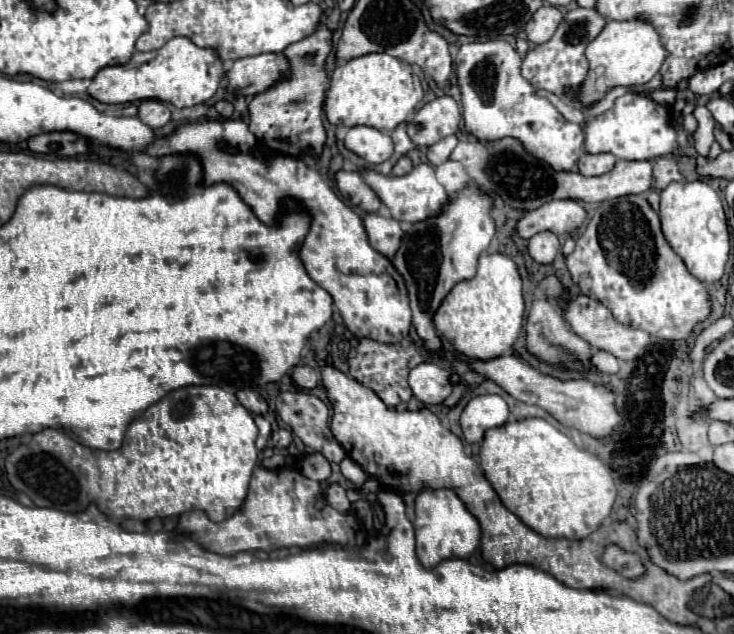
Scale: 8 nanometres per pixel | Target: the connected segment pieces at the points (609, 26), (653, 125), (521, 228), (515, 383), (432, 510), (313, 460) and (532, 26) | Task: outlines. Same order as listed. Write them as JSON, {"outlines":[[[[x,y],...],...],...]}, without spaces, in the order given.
{"outlines":[[[[645,19],[631,21],[607,21],[603,31],[597,35],[593,43],[589,43],[585,51],[589,59],[589,75],[579,91],[581,105],[589,105],[599,101],[613,87],[633,87],[645,85],[651,81],[655,73],[659,73],[663,61],[669,57],[669,51],[663,47],[657,29]]],[[[627,93],[615,99],[615,105],[603,115],[585,121],[585,151],[589,153],[613,153],[617,159],[655,159],[659,155],[673,153],[677,143],[677,131],[671,125],[671,111],[667,105],[659,105],[647,97]]],[[[573,199],[549,201],[533,211],[523,211],[515,229],[521,239],[531,239],[541,231],[551,231],[555,235],[573,233],[585,219],[585,209]]],[[[501,355],[501,357],[489,359],[489,361],[469,361],[469,369],[479,373],[485,379],[495,381],[501,389],[505,389],[517,401],[543,407],[559,423],[573,427],[581,433],[589,433],[593,437],[607,437],[613,433],[615,425],[621,421],[621,417],[617,415],[617,409],[615,409],[613,393],[605,391],[601,385],[595,385],[583,377],[571,379],[571,381],[547,377],[547,375],[537,373],[533,367],[521,363],[515,355]]],[[[425,489],[415,499],[415,535],[417,557],[427,567],[437,567],[443,559],[459,557],[467,559],[481,543],[481,527],[477,519],[467,511],[463,501],[451,489]]],[[[311,453],[305,459],[301,459],[299,469],[305,477],[309,477],[313,481],[325,481],[331,475],[331,465],[321,453]]],[[[553,5],[539,7],[533,13],[531,21],[525,25],[527,39],[531,43],[545,43],[545,41],[549,41],[553,37],[553,33],[555,33],[557,25],[561,23],[561,19],[563,19],[563,13],[557,7],[553,7]]]]}

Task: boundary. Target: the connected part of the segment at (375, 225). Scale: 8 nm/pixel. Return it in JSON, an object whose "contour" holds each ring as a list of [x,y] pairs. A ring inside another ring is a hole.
{"contour":[[[369,213],[363,217],[363,225],[365,225],[367,237],[369,237],[369,245],[375,251],[379,251],[391,259],[401,243],[401,235],[403,235],[399,221],[395,221],[391,217],[381,217],[379,213]]]}

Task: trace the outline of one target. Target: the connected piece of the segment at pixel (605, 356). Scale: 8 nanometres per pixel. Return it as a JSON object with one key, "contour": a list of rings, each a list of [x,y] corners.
{"contour":[[[605,351],[593,353],[593,365],[601,373],[617,373],[619,371],[619,359],[613,357],[611,353],[605,353]]]}

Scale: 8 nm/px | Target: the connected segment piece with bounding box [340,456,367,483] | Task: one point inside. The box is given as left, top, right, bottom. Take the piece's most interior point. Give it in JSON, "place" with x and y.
{"place":[348,467]}

